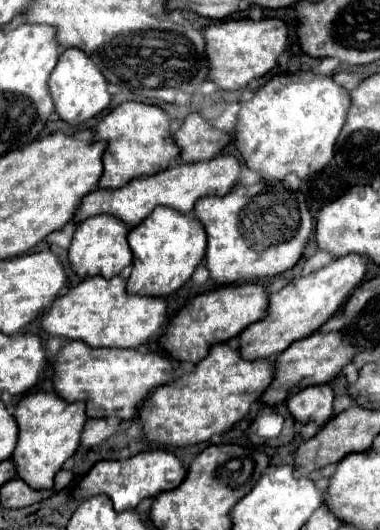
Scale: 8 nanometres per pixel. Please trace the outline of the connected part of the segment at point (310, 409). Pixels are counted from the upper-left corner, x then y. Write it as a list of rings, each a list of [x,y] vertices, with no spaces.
[[[329,384],[307,386],[287,398],[287,408],[293,414],[293,418],[301,424],[325,424],[333,416],[333,398],[335,392]]]

